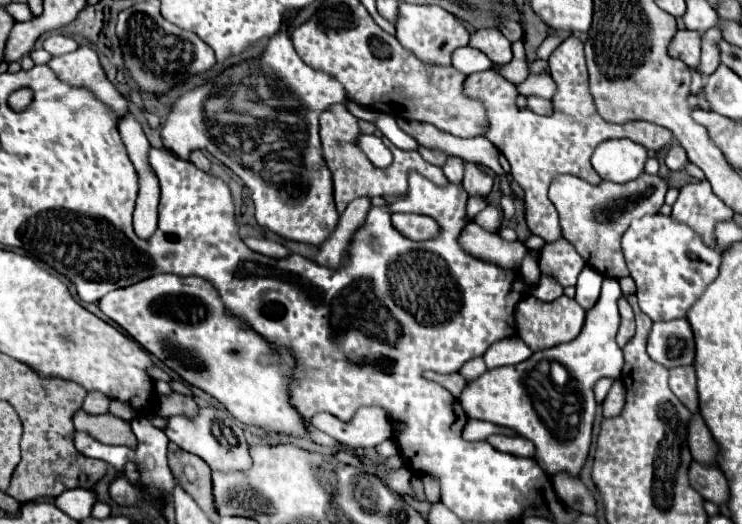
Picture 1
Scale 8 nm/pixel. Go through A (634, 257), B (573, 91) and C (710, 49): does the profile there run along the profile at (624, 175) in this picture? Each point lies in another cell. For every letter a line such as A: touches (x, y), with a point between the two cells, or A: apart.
A: apart
B: touches (607, 139)
C: apart

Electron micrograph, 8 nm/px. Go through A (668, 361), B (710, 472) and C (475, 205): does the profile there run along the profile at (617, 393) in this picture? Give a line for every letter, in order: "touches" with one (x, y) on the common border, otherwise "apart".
A: apart
B: apart
C: apart

